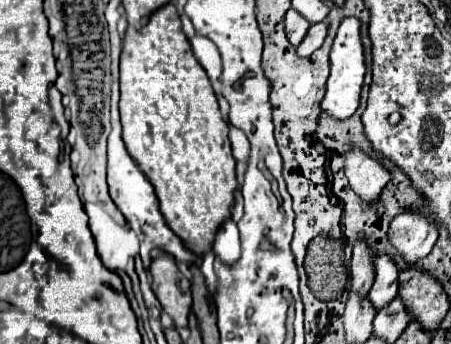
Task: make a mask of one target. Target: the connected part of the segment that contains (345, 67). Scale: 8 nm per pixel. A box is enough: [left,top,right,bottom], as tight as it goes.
[323,17,365,119]

